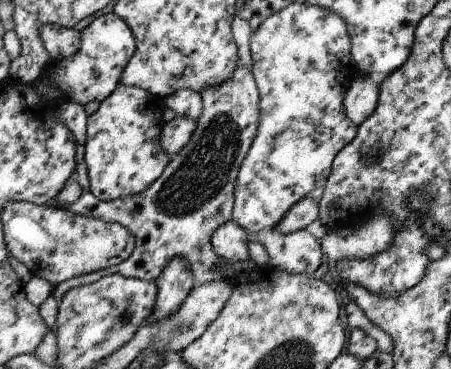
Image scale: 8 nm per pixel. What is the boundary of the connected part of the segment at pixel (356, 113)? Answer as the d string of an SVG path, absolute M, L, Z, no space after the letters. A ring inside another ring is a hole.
M358 74L344 100L346 116L358 126L376 111L380 99L380 86L367 75Z

